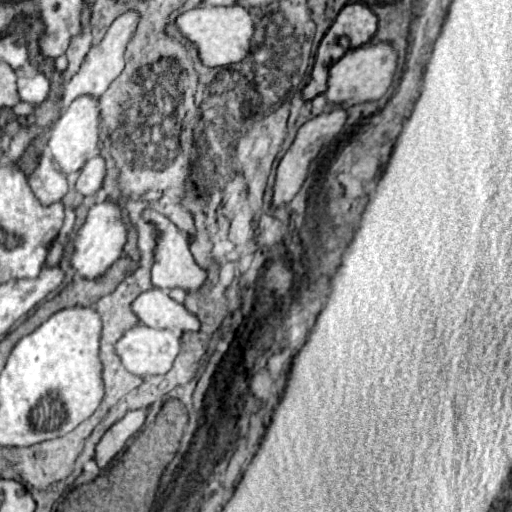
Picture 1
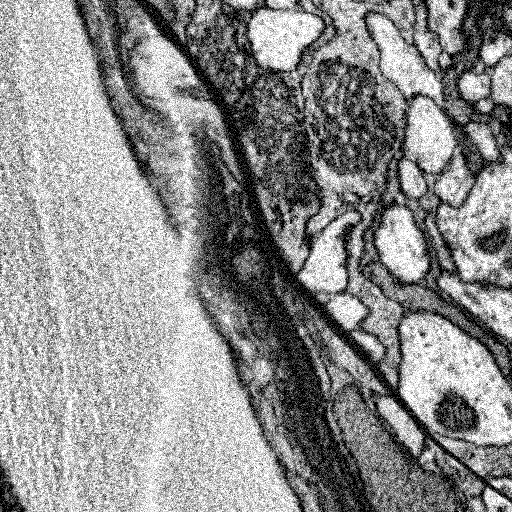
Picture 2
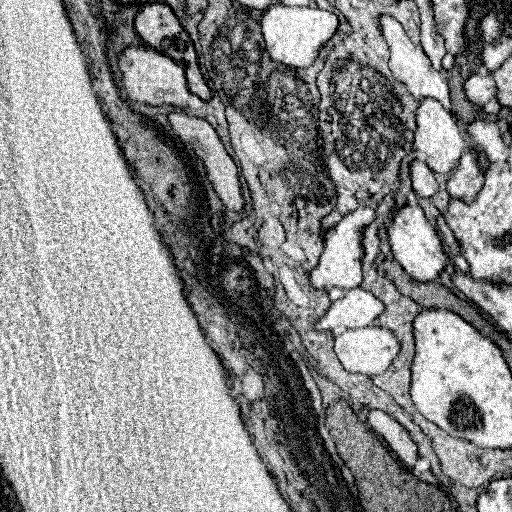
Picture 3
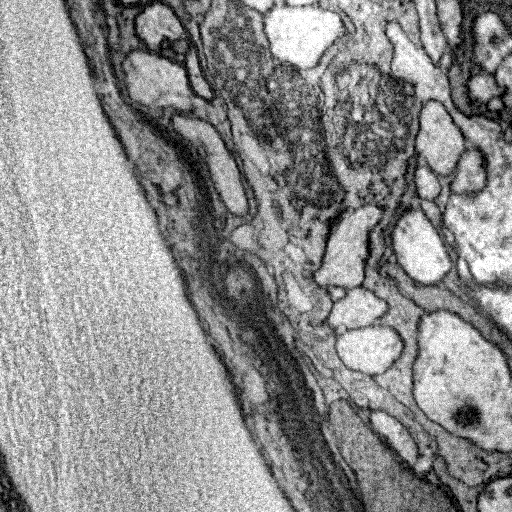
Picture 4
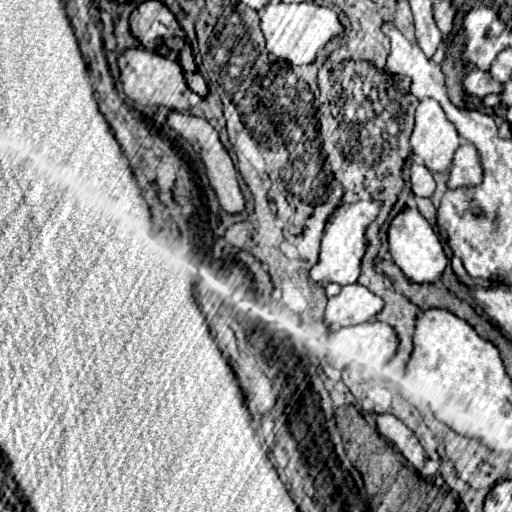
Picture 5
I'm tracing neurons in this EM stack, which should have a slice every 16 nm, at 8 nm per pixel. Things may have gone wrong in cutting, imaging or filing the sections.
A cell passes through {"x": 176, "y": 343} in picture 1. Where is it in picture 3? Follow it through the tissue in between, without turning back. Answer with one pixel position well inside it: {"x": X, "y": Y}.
{"x": 366, "y": 352}

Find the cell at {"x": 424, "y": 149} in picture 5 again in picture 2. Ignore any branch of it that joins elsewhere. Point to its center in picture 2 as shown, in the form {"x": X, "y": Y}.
{"x": 430, "y": 140}

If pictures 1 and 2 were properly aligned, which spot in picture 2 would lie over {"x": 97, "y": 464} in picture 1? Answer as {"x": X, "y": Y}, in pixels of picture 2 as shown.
{"x": 420, "y": 454}

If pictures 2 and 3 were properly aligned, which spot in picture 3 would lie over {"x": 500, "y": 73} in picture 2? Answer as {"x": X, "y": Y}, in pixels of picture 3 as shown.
{"x": 504, "y": 76}

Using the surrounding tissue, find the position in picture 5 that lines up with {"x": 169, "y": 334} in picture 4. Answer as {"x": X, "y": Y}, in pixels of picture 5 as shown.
{"x": 175, "y": 338}

